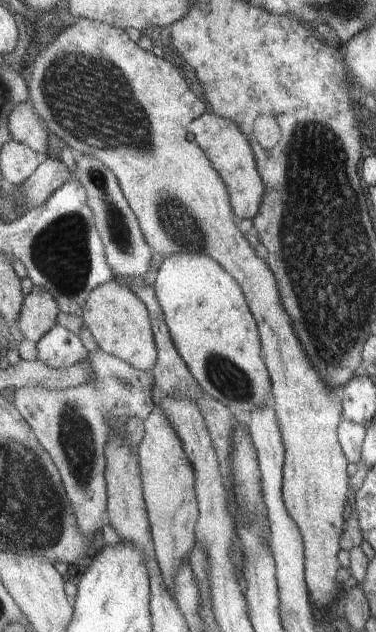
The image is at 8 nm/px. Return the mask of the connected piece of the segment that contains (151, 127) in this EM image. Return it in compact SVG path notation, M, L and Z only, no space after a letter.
M80 17L74 25L66 27L58 32L57 37L51 42L51 44L40 50L40 53L33 62L33 71L31 74L31 81L29 82L29 91L31 96L31 104L35 108L38 116L42 118L47 128L70 147L70 149L76 149L84 155L90 155L94 158L103 162L116 176L122 190L124 191L125 197L128 199L134 214L138 217L142 232L144 233L145 239L148 244L152 246L156 254L161 255L162 258L172 257L180 253L204 253L210 255L216 262L219 262L240 284L243 293L249 302L250 310L253 311L254 318L257 319L259 331L261 334L264 357L266 366L269 367L270 376L273 382L273 392L275 409L279 418L279 425L281 426L281 433L283 436L283 443L285 444L285 465L284 465L284 488L283 497L285 500L286 508L290 513L290 516L294 519L294 522L300 527L303 543L305 546L305 581L307 589L312 600L313 605L321 611L328 612L336 601L342 598L344 587L347 584L338 582L338 570L342 568L340 560L338 560L338 554L342 550L341 540L345 533L345 520L344 520L344 506L349 504L348 501L348 462L349 459L345 455L345 451L342 448L341 442L339 441L338 429L341 421L344 419L343 410L344 407L341 403L341 398L338 398L338 394L335 391L329 392L329 387L325 386L322 382L320 374L311 365L308 355L305 353L304 347L296 332L292 334L292 324L290 324L290 318L282 306L282 300L280 300L280 292L278 292L278 282L272 274L272 270L268 268L268 264L256 256L256 252L248 240L242 236L240 228L237 225L237 218L233 211L233 204L227 189L226 183L224 182L221 174L214 168L214 165L210 162L209 156L206 154L202 147L198 148L199 144L192 144L188 140L188 132L186 132L186 126L190 122L194 122L198 116L204 114L204 102L190 90L186 78L178 72L178 68L174 64L170 64L168 60L160 60L158 56L154 56L150 51L143 50L138 46L136 42L133 42L128 38L128 34L124 32L124 29L110 26L106 23L98 21L91 21Z

